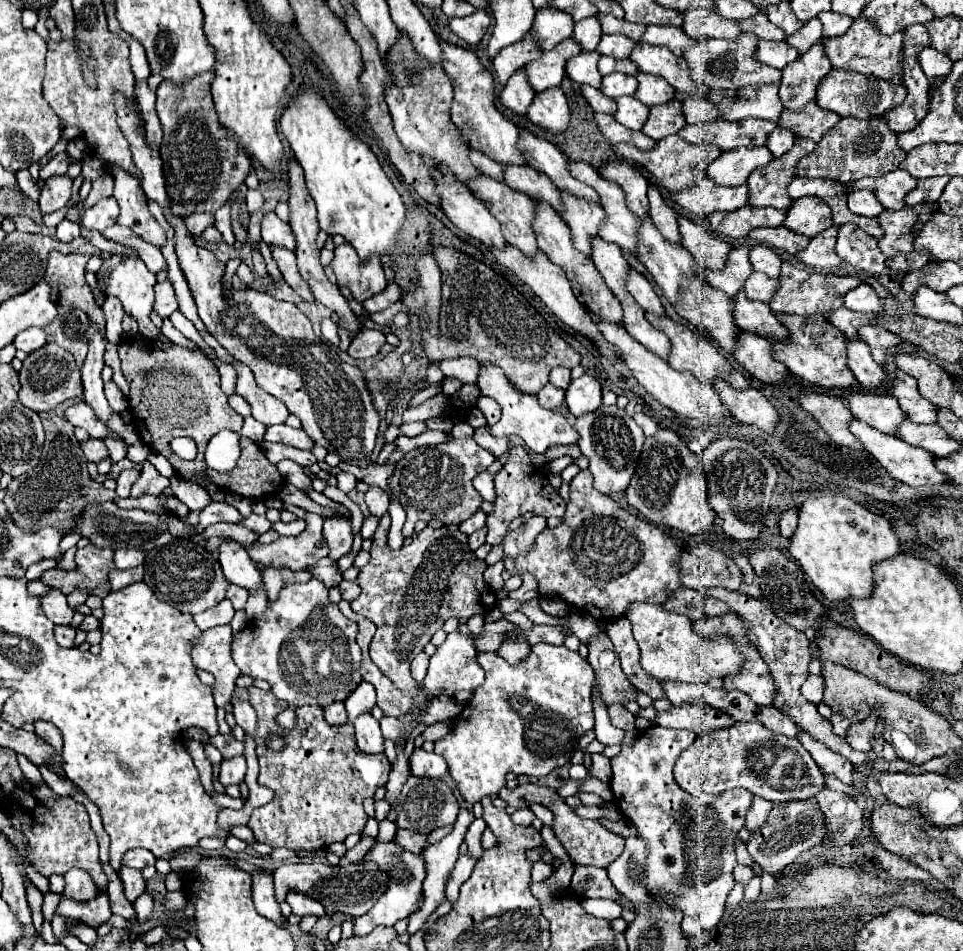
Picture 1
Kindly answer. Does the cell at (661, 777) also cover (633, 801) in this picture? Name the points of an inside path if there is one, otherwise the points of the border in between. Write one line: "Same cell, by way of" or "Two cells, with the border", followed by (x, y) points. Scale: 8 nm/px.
Same cell, by way of (648, 794)

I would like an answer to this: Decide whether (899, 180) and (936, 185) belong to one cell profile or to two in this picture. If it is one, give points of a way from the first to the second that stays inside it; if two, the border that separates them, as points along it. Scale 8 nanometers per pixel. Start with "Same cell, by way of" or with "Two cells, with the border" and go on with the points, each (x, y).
Two cells, with the border (906, 205), (905, 198), (907, 197), (907, 194), (911, 192), (911, 190), (914, 190), (916, 188), (918, 179)

